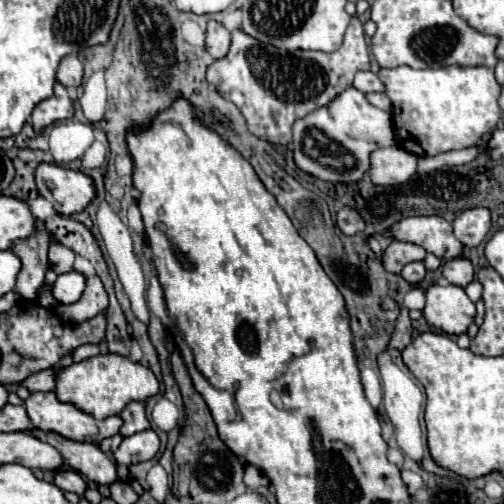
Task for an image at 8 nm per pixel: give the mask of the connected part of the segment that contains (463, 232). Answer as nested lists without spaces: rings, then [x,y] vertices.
[[[471,208],[461,212],[455,220],[453,220],[453,234],[455,238],[463,244],[463,246],[479,246],[487,234],[487,230],[491,228],[491,216],[485,210],[485,218],[483,218],[483,208]]]

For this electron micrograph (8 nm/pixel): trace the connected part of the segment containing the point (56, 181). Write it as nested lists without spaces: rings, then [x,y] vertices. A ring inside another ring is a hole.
[[[39,164],[35,170],[39,194],[53,204],[61,216],[71,216],[95,198],[95,186],[89,176],[57,164]]]

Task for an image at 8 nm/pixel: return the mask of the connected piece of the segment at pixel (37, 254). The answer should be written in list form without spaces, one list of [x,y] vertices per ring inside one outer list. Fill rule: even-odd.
[[[35,220],[35,232],[23,240],[15,240],[11,252],[21,260],[21,270],[17,274],[15,290],[25,300],[35,300],[37,290],[45,280],[45,272],[49,268],[47,248],[51,244],[51,232],[47,230],[43,220]]]

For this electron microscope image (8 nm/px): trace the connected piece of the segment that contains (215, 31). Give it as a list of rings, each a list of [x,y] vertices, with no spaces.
[[[209,20],[209,22],[207,22],[207,44],[205,44],[207,52],[209,52],[215,60],[219,60],[219,58],[223,58],[223,56],[227,54],[229,44],[231,44],[231,34],[229,34],[229,30],[227,30],[221,22]]]

